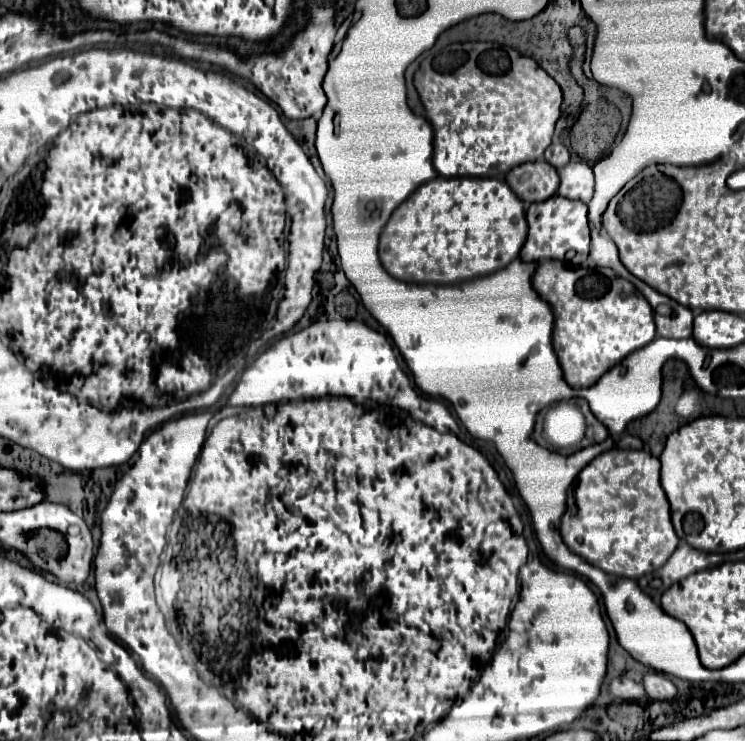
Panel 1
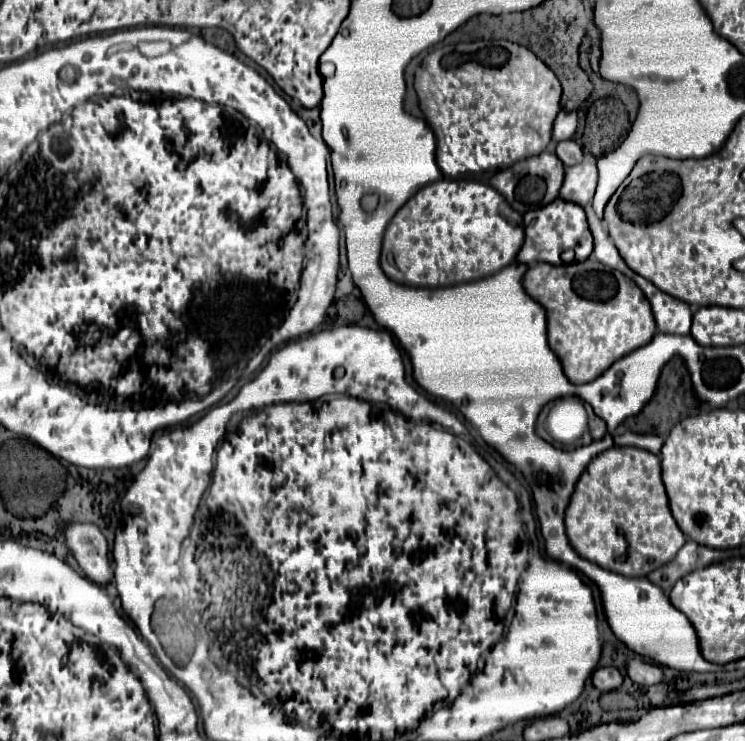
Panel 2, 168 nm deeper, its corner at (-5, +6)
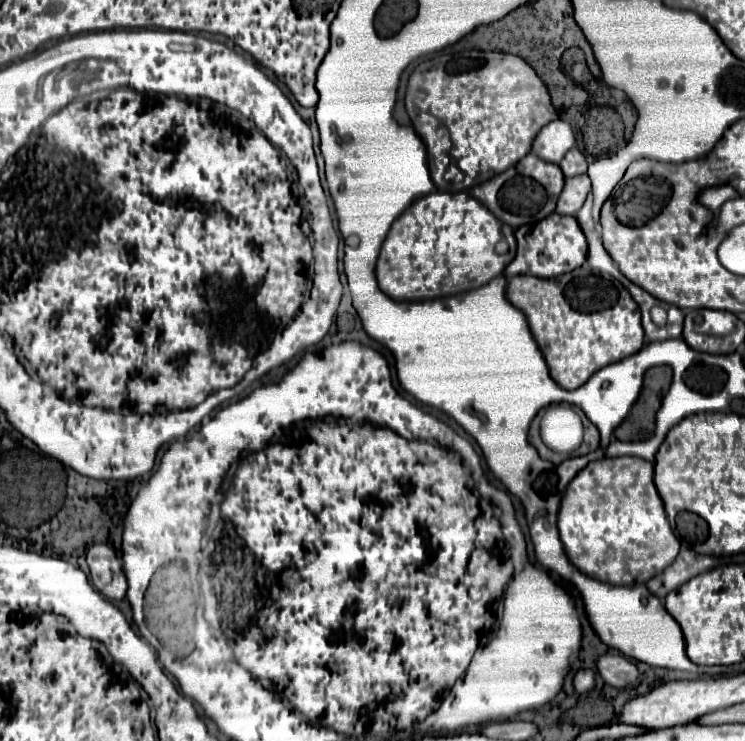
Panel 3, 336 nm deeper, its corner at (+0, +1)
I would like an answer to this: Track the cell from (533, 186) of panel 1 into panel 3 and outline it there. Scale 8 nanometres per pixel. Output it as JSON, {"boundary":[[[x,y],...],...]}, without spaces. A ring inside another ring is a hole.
{"boundary":[[[526,154],[516,166],[508,168],[506,172],[474,186],[470,190],[470,196],[474,196],[478,202],[486,204],[486,208],[498,216],[500,222],[512,226],[514,230],[526,224],[536,224],[538,220],[550,216],[556,208],[556,200],[564,188],[564,174],[560,166],[540,160],[536,154]]]}

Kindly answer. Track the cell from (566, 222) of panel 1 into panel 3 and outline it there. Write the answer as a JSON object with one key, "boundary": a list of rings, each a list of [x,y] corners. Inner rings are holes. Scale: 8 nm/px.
{"boundary":[[[550,214],[548,218],[540,220],[536,226],[522,226],[516,230],[518,240],[518,252],[516,258],[508,264],[504,270],[506,278],[518,276],[518,274],[530,274],[538,278],[558,278],[566,272],[572,272],[574,268],[580,268],[586,260],[586,238],[572,216],[560,216]]]}

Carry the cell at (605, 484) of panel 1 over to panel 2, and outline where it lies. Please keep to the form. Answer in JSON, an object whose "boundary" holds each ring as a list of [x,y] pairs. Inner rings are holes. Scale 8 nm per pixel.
{"boundary":[[[611,447],[587,465],[565,511],[565,531],[569,543],[583,559],[631,577],[645,577],[647,573],[659,569],[671,561],[685,543],[685,535],[671,515],[665,485],[661,481],[661,459],[639,447]]]}

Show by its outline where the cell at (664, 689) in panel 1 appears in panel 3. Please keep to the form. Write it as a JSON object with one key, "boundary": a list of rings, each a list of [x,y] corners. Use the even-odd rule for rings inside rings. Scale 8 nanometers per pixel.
{"boundary":[[[604,654],[596,658],[596,670],[606,684],[616,688],[632,684],[638,678],[638,668],[622,654]]]}

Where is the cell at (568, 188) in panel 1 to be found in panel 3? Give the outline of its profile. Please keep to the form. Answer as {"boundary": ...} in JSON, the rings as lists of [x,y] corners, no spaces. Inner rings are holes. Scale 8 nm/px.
{"boundary":[[[586,174],[566,178],[566,186],[558,198],[556,212],[562,216],[576,216],[590,192],[590,178]]]}

